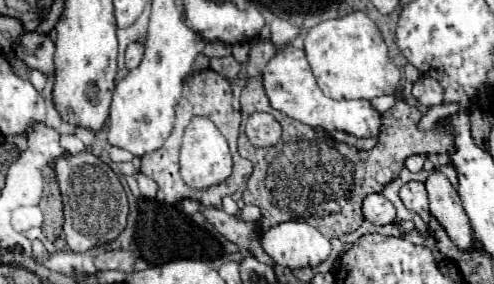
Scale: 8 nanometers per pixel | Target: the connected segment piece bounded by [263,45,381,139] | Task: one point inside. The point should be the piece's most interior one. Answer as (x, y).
(288, 81)

